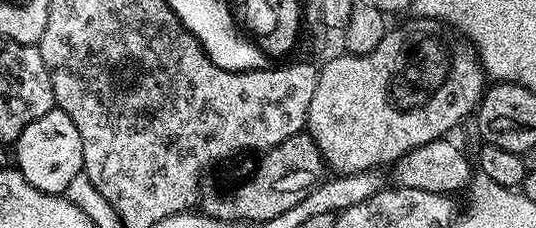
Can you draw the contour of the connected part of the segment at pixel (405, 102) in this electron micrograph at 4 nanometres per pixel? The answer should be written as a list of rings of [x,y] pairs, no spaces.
[[[415,16],[404,22],[400,28],[395,26],[388,27],[385,38],[373,50],[364,56],[352,56],[342,54],[335,56],[324,68],[318,69],[317,90],[313,90],[313,102],[309,102],[309,114],[307,115],[306,132],[317,142],[317,150],[321,150],[323,161],[326,162],[328,169],[332,173],[344,176],[345,174],[357,174],[358,172],[370,172],[378,169],[379,164],[394,165],[396,160],[402,158],[406,152],[413,150],[417,146],[425,146],[425,142],[444,139],[451,131],[462,122],[463,119],[470,117],[478,109],[479,101],[483,99],[485,91],[485,73],[483,63],[479,61],[479,55],[475,53],[475,47],[465,37],[459,35],[455,29],[448,24],[442,24],[439,20],[430,20],[424,16]]]

